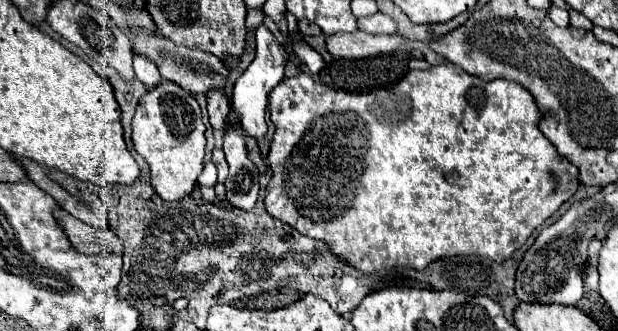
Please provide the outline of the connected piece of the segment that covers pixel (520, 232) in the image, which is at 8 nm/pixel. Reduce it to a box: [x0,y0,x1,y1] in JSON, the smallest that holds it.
[265,53,579,273]

